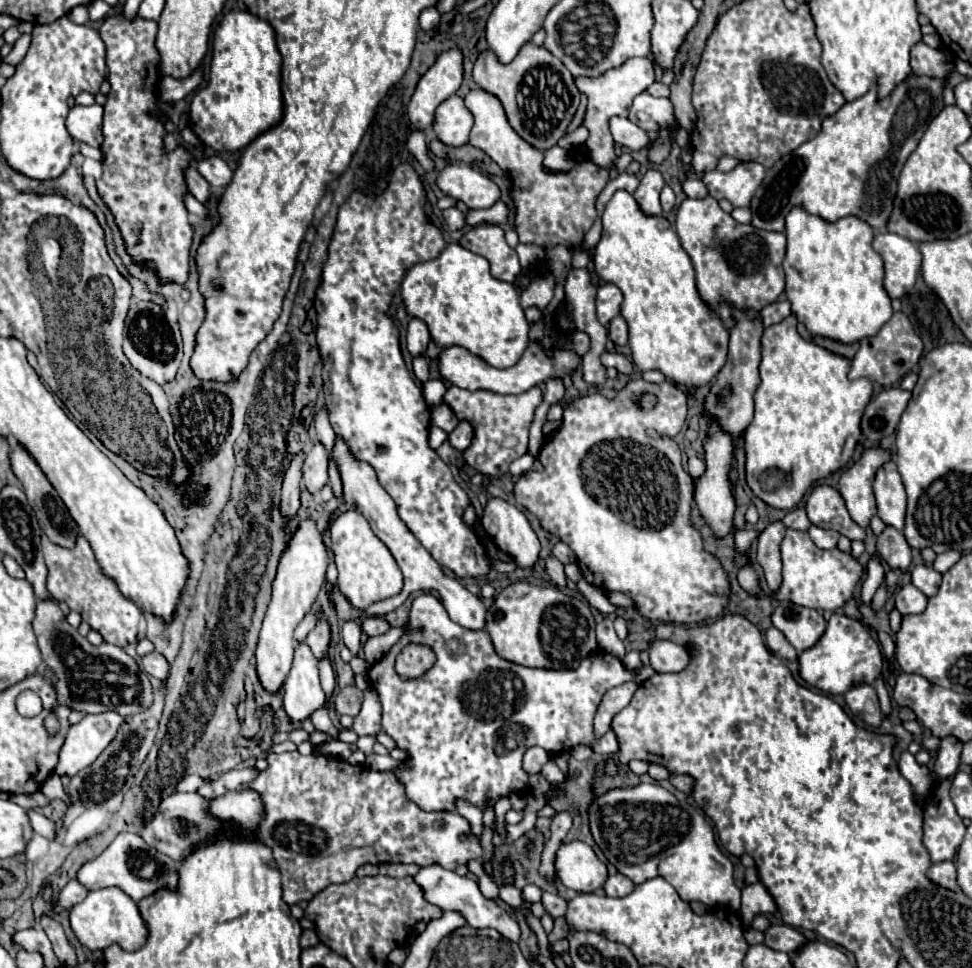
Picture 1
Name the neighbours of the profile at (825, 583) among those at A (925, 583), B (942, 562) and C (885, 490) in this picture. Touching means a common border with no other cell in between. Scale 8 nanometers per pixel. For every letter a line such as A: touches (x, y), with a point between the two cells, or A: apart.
A: apart
B: apart
C: apart

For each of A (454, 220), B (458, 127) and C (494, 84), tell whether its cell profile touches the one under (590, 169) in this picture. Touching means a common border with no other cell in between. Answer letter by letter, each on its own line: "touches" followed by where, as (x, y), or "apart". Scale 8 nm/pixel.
A: apart
B: touches (472, 117)
C: touches (508, 120)

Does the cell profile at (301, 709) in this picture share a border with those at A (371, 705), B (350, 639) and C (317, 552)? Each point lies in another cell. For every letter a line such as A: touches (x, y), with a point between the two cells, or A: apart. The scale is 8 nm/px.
A: apart
B: apart
C: touches (289, 669)

